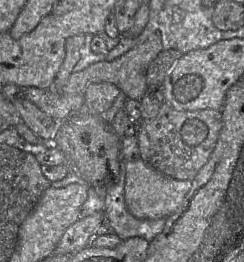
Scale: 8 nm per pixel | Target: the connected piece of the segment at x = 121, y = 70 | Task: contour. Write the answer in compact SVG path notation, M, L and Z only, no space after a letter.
M151 33L144 43L135 46L117 59L99 61L79 72L73 72L66 85L62 88L62 93L65 95L83 94L85 88L90 83L110 82L115 84L126 97L140 100L148 88L146 79L147 68L162 50L164 49L160 33Z

